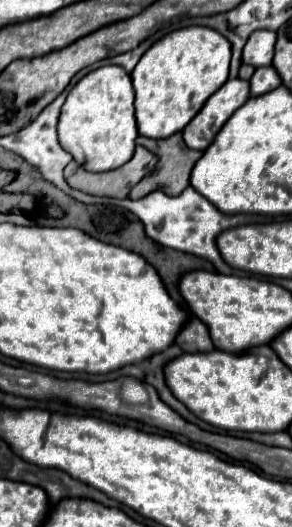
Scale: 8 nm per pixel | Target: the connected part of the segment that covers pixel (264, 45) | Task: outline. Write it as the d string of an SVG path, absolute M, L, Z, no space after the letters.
M274 31L252 33L250 39L246 41L246 49L242 51L242 63L248 63L252 67L272 65L274 43L276 43L276 33Z

